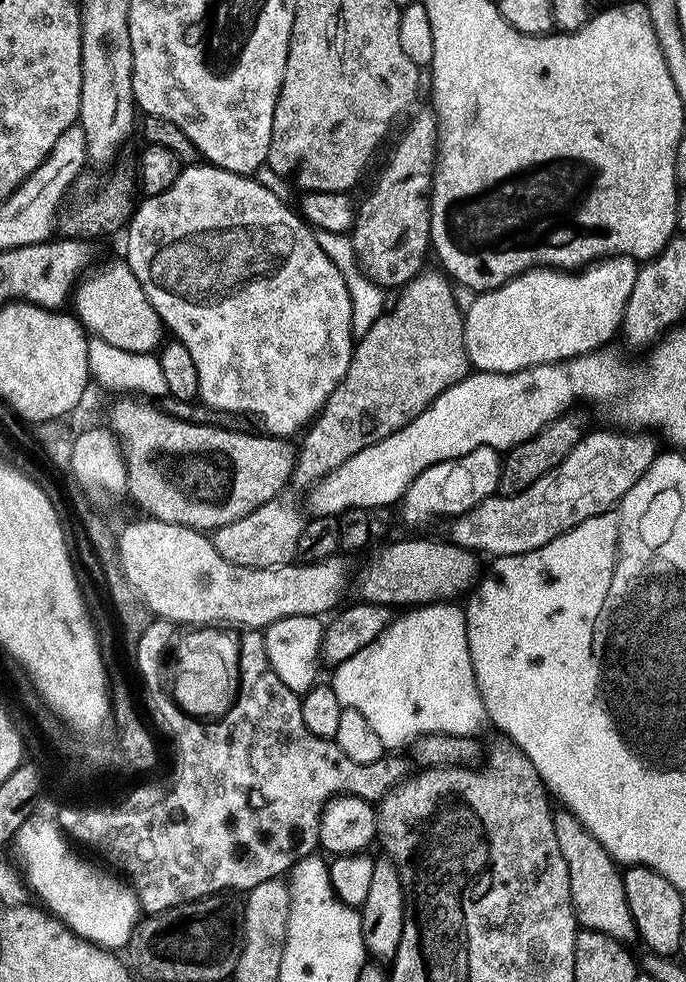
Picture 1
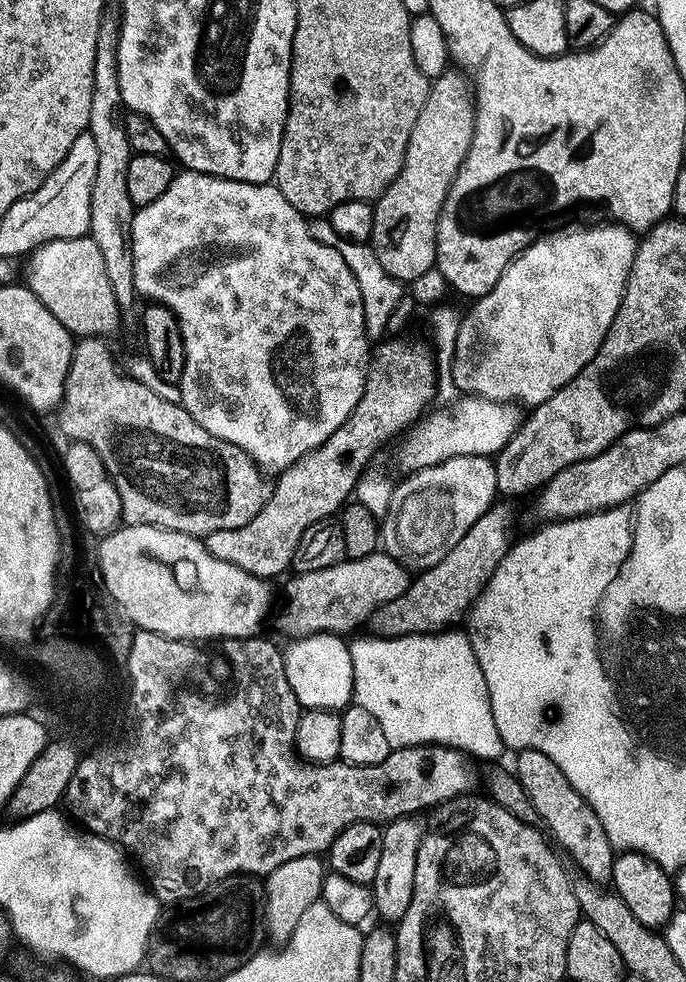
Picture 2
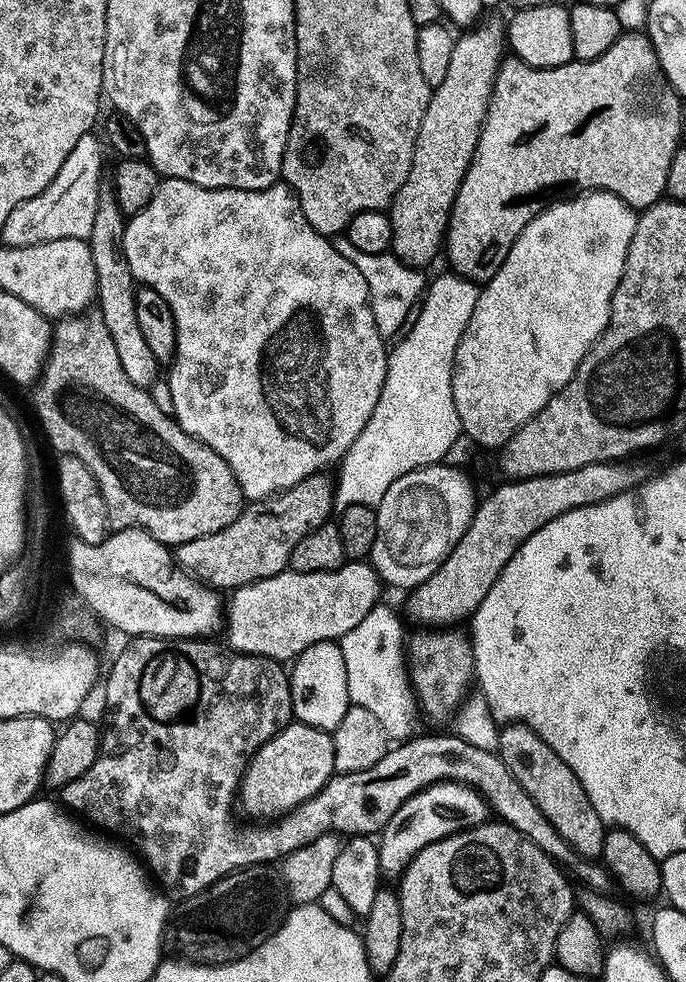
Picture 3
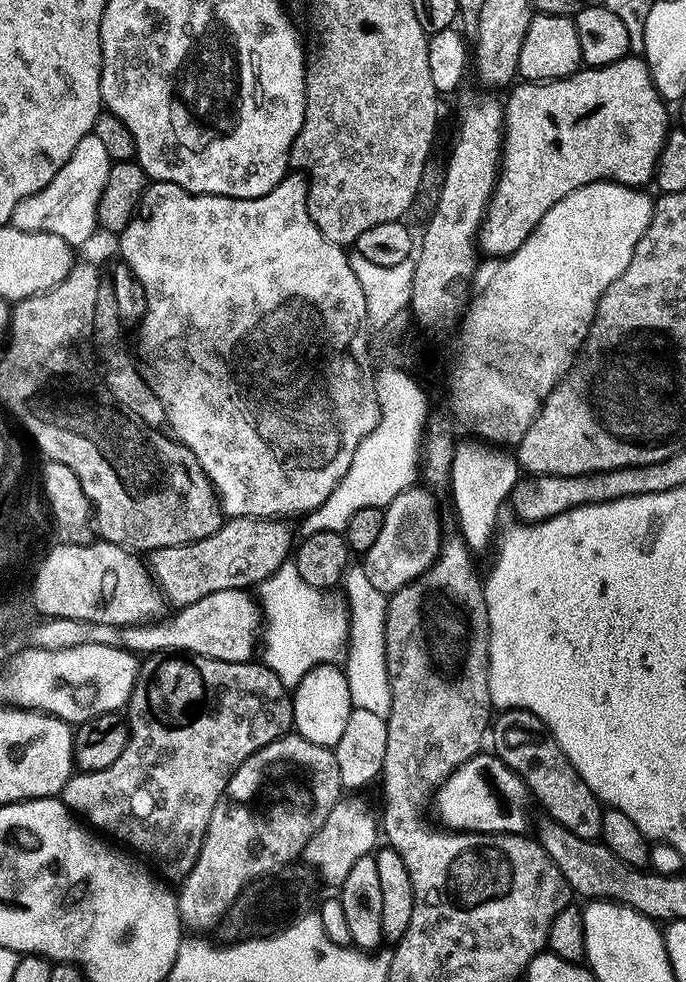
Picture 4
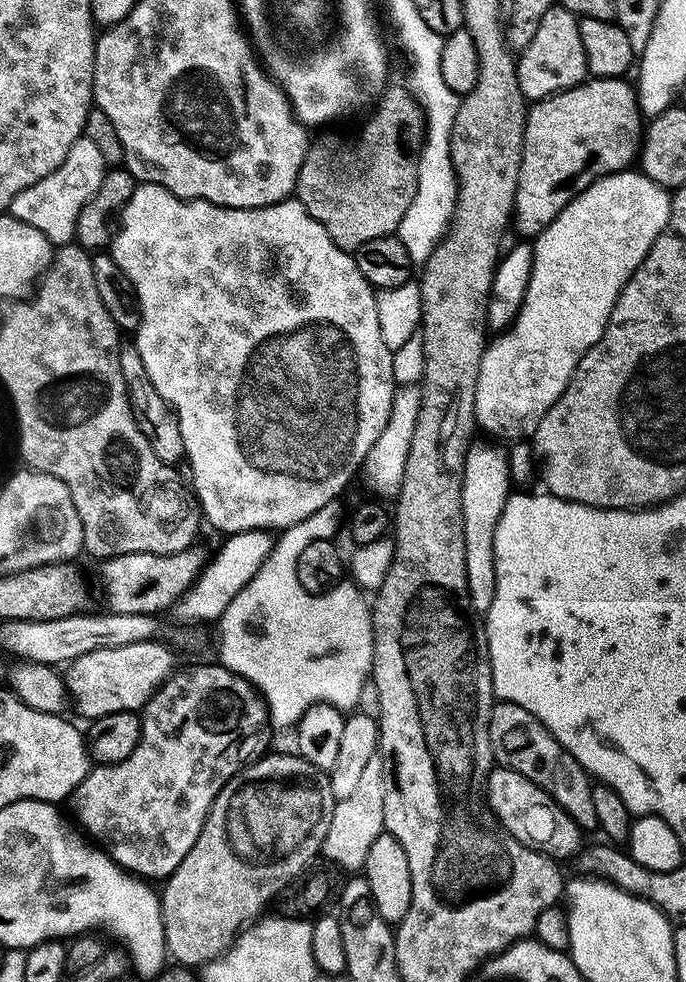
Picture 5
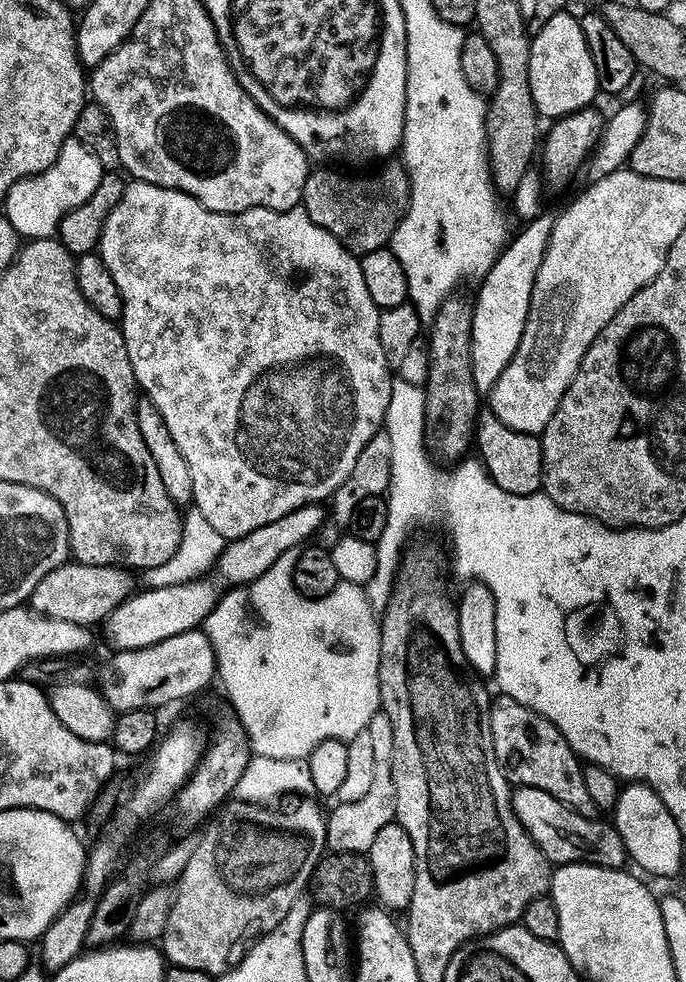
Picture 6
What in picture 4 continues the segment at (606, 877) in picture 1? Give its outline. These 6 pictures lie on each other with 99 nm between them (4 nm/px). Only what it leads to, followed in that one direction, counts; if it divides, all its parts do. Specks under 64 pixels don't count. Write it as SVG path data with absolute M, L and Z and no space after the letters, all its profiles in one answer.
M510 708L501 711L491 721L490 744L491 740L491 751L494 755L507 768L514 770L521 776L524 780L525 789L530 793L531 799L533 796L544 807L543 811L551 820L556 820L562 826L566 826L566 830L570 830L570 834L578 834L578 838L600 840L602 814L604 813L600 800L590 790L590 786L586 786L586 782L582 782L578 770L574 770L574 766L570 766L570 758L566 758L566 754L557 746L556 739L541 727L541 722L534 713L526 711L525 708Z

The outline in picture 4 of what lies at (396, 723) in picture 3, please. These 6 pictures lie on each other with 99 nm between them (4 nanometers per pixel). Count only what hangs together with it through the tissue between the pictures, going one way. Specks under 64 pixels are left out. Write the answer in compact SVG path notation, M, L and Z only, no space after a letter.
M360 566L349 567L344 573L343 588L348 595L346 612L350 617L346 645L346 660L348 656L346 675L350 698L355 707L387 717L392 701L388 685L388 663L384 657L384 615L388 612L388 596L370 586L368 576Z

